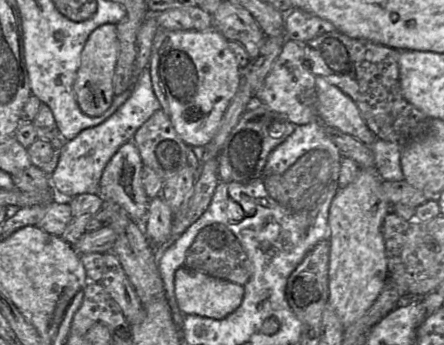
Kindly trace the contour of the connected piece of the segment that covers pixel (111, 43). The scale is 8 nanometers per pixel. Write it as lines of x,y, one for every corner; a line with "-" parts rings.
103,24
90,34
82,50
80,65
73,84
77,104
85,115
99,117
111,106
115,96
114,74
118,52
116,24

